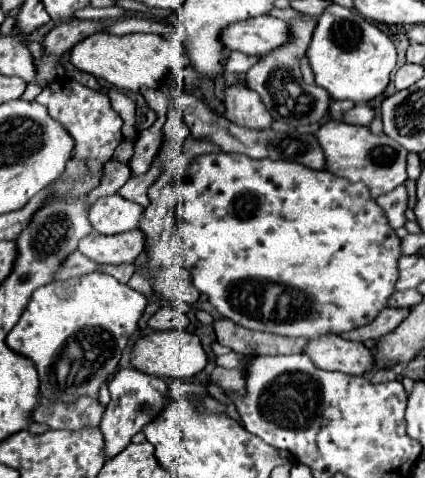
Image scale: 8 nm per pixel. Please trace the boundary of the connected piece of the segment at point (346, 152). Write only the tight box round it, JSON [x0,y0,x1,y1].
[314,122,406,198]

